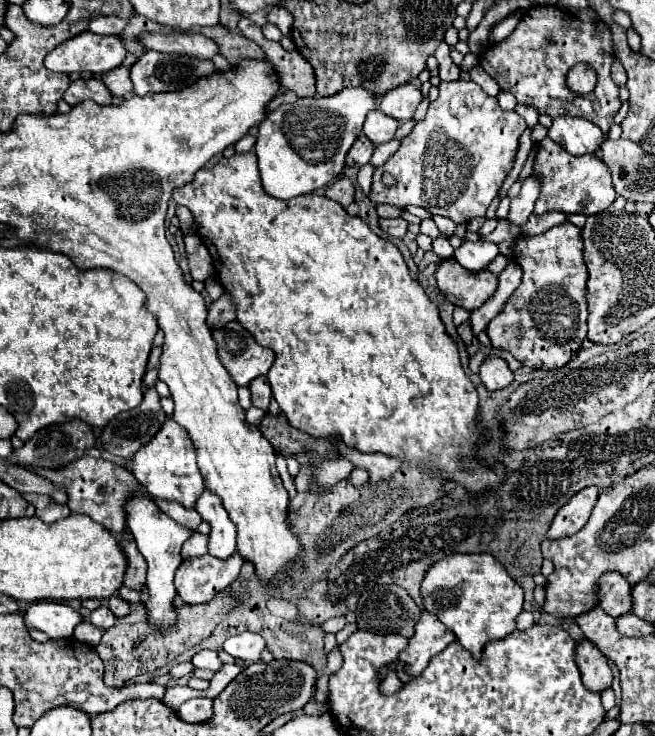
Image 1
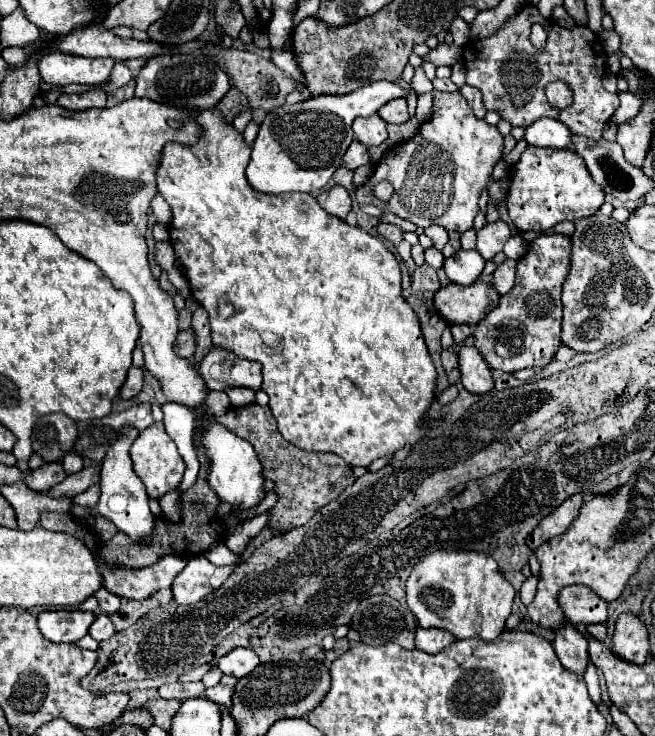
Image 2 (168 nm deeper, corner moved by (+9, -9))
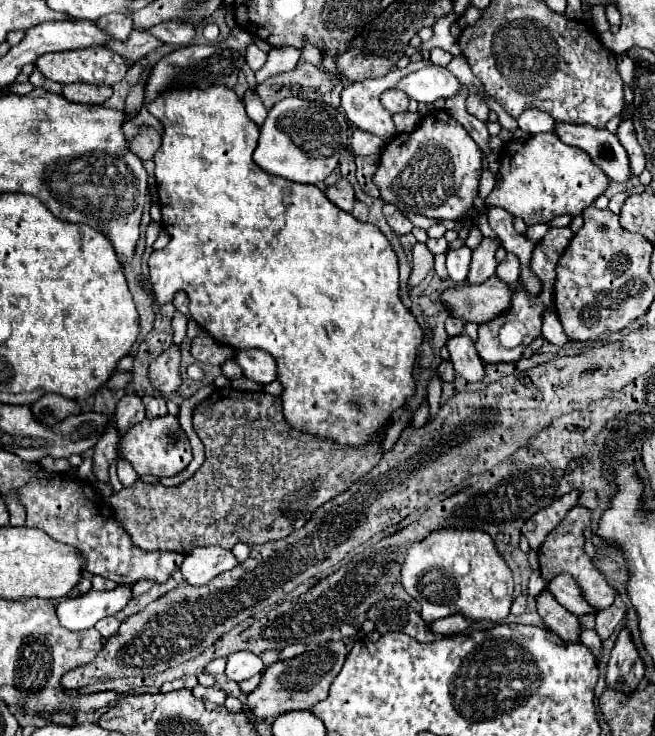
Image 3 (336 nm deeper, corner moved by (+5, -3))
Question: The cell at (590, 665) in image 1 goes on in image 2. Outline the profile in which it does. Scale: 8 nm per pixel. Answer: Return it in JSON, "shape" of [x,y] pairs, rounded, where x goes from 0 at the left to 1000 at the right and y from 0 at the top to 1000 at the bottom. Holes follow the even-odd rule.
{"shape":[[[863,845],[856,853],[847,856],[844,880],[847,880],[847,889],[853,891],[856,902],[869,913],[881,913],[881,916],[893,913],[893,905],[899,899],[896,867],[872,845]]]}

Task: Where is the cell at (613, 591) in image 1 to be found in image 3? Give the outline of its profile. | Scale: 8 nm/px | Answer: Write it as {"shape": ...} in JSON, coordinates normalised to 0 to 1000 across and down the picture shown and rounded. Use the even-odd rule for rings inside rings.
{"shape":[[[853,780],[850,785],[844,785],[844,791],[838,793],[838,804],[872,834],[908,834],[908,826],[893,815],[890,802],[884,802],[884,793],[869,780]]]}

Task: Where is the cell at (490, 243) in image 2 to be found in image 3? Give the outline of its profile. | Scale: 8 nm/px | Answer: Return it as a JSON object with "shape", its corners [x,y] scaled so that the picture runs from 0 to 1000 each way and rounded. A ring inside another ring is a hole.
{"shape":[[[737,323],[734,332],[722,340],[719,353],[719,370],[716,370],[716,386],[734,386],[744,378],[756,375],[756,342],[762,337],[762,329],[753,323]]]}

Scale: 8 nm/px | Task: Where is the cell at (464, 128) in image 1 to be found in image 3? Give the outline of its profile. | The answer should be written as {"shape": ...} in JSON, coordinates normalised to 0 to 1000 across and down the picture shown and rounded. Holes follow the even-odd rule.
{"shape":[[[661,149],[640,166],[637,177],[631,177],[627,182],[606,182],[600,190],[591,193],[569,247],[576,250],[582,269],[600,277],[612,288],[631,288],[667,299],[701,299],[716,293],[725,283],[722,274],[731,264],[734,231],[737,231],[737,207],[716,185],[716,179],[679,149]]]}

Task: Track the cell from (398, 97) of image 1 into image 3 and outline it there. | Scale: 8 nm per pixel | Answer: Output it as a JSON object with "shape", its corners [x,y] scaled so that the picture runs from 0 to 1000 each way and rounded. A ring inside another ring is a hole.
{"shape":[[[588,122],[582,128],[582,139],[594,152],[618,152],[624,144],[621,128],[612,128],[612,122]]]}

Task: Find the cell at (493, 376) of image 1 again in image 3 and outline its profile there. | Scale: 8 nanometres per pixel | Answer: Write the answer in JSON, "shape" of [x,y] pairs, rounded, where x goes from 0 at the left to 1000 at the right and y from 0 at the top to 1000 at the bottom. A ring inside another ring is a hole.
{"shape":[[[704,454],[698,459],[685,459],[682,473],[689,481],[689,492],[695,497],[695,505],[701,511],[707,511],[713,519],[737,516],[740,495],[734,492],[734,486],[725,476],[725,465],[719,459],[713,459],[710,454]]]}

